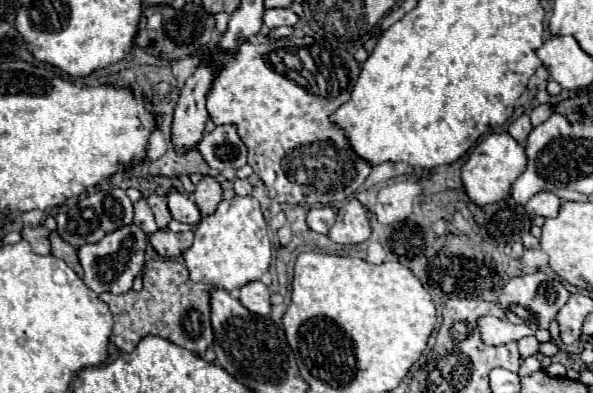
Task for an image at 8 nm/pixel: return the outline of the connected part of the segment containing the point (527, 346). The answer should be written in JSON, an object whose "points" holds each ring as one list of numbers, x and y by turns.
{"points":[[530,335,530,337,520,339,520,341,518,341,518,351,520,351,520,357,522,357,522,359,526,359,526,357,530,357,530,355,536,355,536,353,538,353,538,341,536,341,536,337]]}

